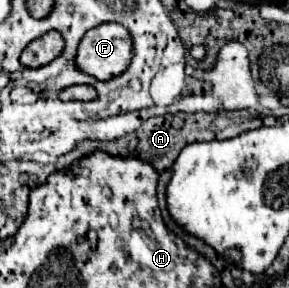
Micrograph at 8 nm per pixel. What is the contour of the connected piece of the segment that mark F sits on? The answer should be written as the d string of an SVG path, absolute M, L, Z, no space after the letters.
M116 22L88 30L76 56L78 68L102 82L120 76L128 62L132 62L132 36Z

